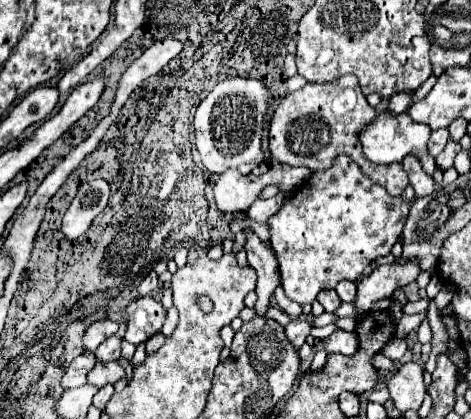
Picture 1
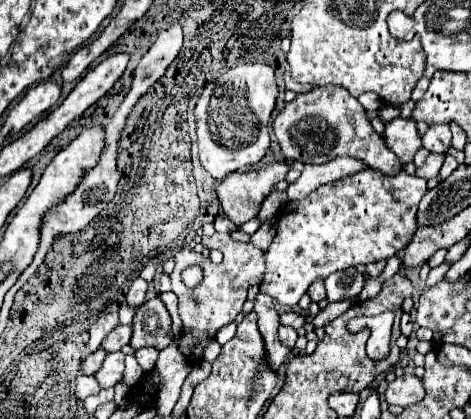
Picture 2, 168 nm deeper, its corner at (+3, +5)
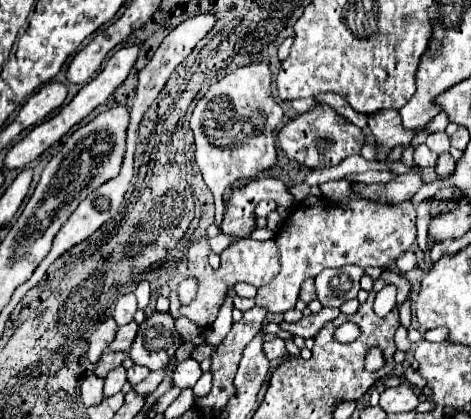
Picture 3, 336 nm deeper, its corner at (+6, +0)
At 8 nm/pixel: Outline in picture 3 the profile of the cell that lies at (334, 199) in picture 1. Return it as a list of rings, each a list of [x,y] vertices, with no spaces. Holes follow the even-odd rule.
[[[351,199],[347,203],[321,201],[315,207],[299,205],[281,223],[275,237],[281,251],[281,271],[257,291],[255,301],[271,313],[285,313],[295,307],[299,287],[305,279],[319,275],[325,267],[387,267],[413,247],[415,233],[415,207],[411,201],[383,205],[367,199]]]

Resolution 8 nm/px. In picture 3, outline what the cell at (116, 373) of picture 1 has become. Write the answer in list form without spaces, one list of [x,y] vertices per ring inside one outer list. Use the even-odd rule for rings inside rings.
[[[117,367],[105,377],[105,397],[119,393],[123,385],[125,385],[125,367]]]

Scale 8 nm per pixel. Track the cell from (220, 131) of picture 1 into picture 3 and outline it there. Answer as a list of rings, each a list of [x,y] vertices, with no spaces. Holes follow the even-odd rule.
[[[265,63],[235,69],[221,81],[213,83],[199,99],[191,113],[191,129],[195,133],[197,163],[203,179],[215,195],[215,225],[221,225],[225,205],[223,193],[237,181],[253,179],[275,167],[277,147],[275,133],[283,119],[283,109],[273,97],[271,71]]]

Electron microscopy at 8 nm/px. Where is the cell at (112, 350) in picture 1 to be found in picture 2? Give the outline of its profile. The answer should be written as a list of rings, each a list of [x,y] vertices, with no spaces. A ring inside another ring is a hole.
[[[116,326],[116,328],[104,338],[102,348],[104,348],[106,352],[118,352],[124,344],[130,342],[130,332],[132,332],[130,326]]]

